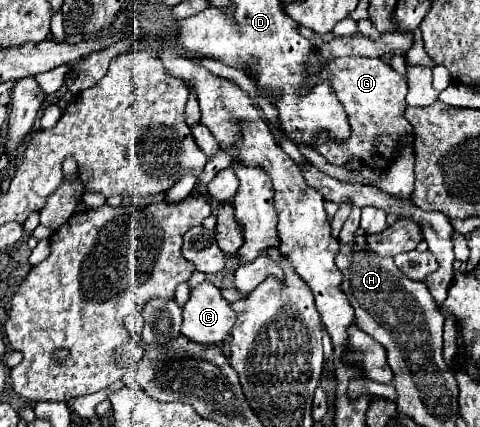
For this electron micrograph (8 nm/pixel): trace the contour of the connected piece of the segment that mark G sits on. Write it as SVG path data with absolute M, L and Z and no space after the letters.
M339 58L329 62L321 76L331 80L333 90L337 92L337 98L349 116L351 136L341 144L327 140L327 136L319 136L315 150L331 164L345 164L349 158L357 156L371 168L387 168L395 158L399 136L413 130L403 116L407 108L407 80L397 74L383 58Z

